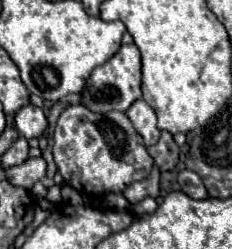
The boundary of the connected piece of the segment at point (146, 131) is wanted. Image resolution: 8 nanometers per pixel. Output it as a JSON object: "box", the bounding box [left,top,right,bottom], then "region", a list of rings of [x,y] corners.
{"box":[127,99,161,147],"region":[[[137,99],[127,109],[127,117],[135,125],[137,133],[143,137],[143,141],[145,141],[147,147],[151,147],[151,145],[157,143],[157,139],[161,135],[161,131],[157,129],[157,117],[155,117],[155,111],[143,99]]]}

